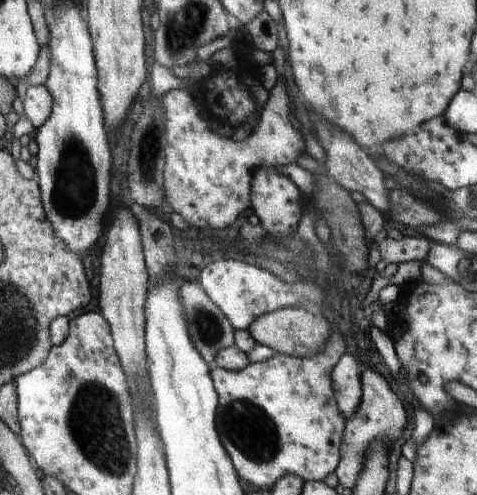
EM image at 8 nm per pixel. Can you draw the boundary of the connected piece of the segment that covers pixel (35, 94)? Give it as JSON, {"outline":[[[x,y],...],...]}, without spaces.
{"outline":[[[47,84],[29,86],[24,102],[26,115],[35,126],[36,131],[49,122],[55,110],[55,96],[47,88]]]}

